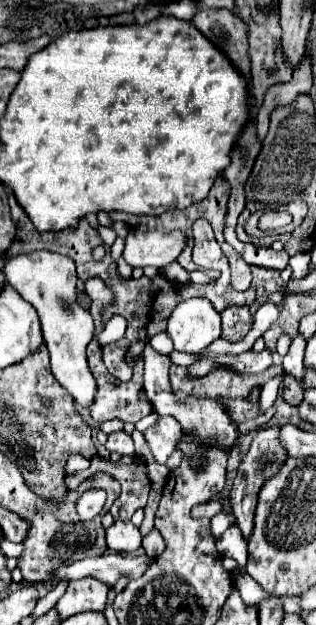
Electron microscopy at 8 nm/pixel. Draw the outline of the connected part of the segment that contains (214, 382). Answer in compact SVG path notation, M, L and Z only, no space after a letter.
M170 366L170 386L172 386L172 392L178 392L178 396L210 396L212 400L224 400L222 406L226 408L226 412L230 412L230 417L238 423L239 435L244 436L246 432L260 428L264 426L266 422L270 422L270 418L276 414L276 408L268 408L268 410L262 410L260 404L252 404L248 402L248 396L252 392L252 388L262 388L270 378L274 378L276 374L280 374L282 368L280 366L270 366L266 372L262 374L252 374L252 376L240 376L240 374L234 374L230 370L224 370L224 368L216 368L212 370L208 376L204 378L190 378L186 368L184 366Z

